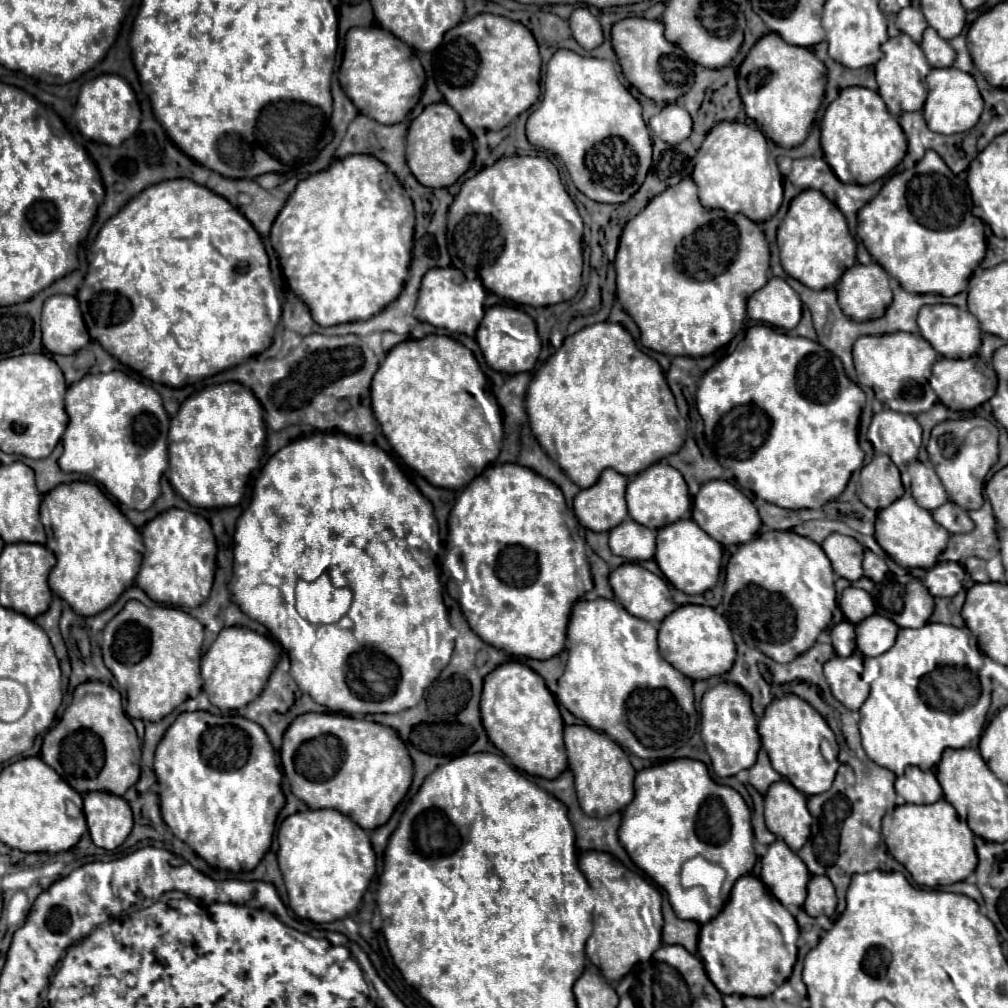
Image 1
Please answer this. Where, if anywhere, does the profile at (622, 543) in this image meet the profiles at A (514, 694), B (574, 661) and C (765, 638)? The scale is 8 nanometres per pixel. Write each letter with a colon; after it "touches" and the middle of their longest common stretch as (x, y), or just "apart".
A: apart
B: apart
C: apart

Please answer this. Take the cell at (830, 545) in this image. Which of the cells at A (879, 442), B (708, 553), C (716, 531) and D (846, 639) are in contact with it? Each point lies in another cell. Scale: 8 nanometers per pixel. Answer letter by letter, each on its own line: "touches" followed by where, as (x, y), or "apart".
A: apart
B: apart
C: apart
D: apart

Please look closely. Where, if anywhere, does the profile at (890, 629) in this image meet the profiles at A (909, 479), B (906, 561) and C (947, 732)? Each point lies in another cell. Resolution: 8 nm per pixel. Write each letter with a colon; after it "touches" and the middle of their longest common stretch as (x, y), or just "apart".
A: apart
B: apart
C: touches (886, 650)

